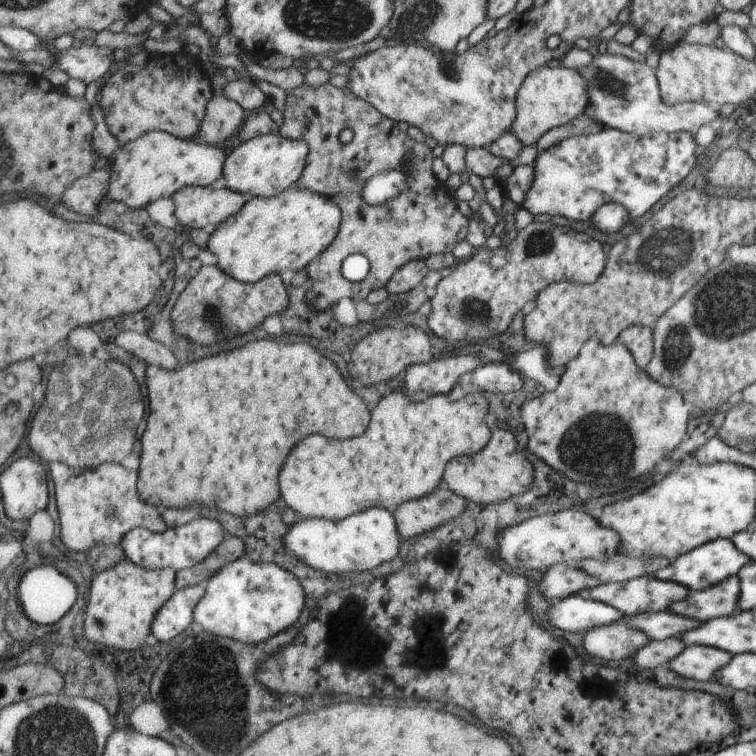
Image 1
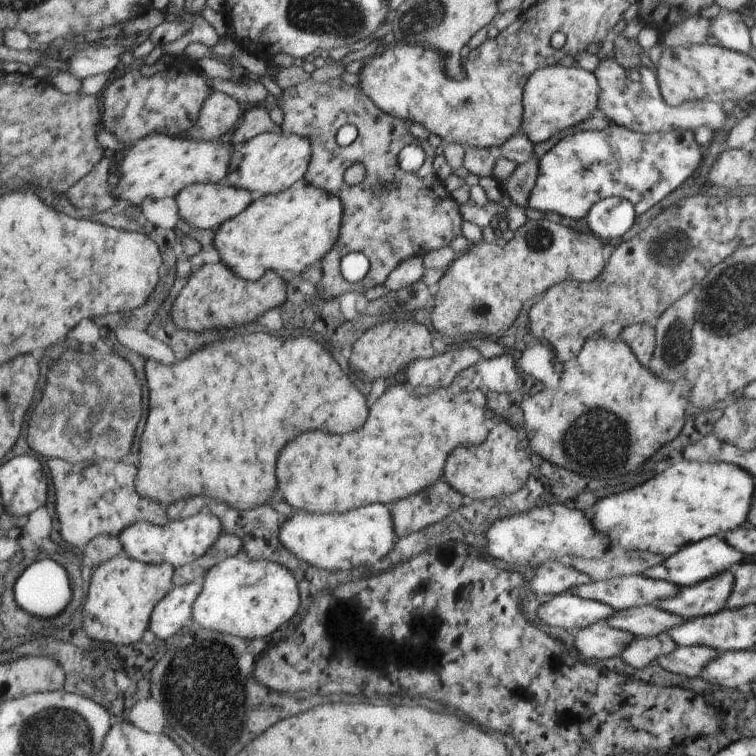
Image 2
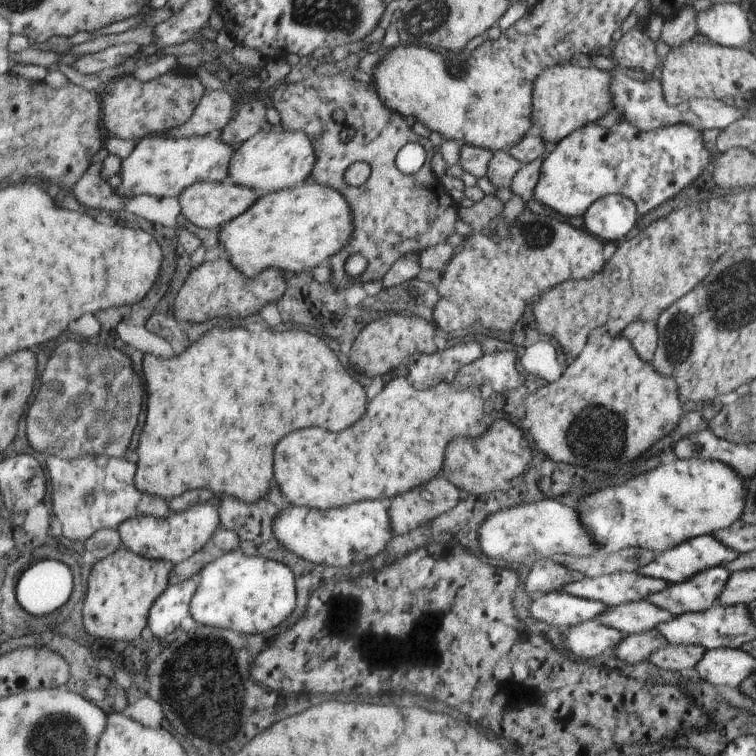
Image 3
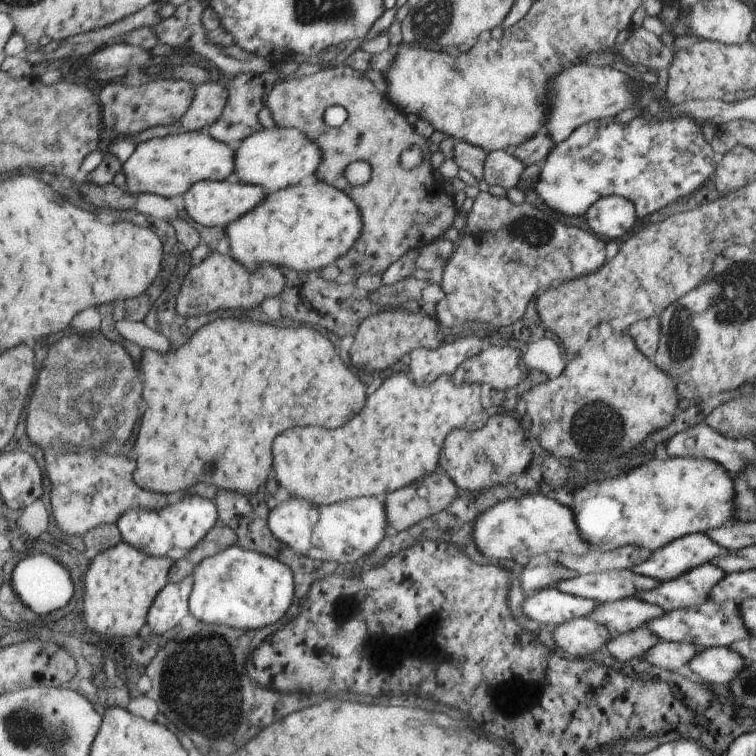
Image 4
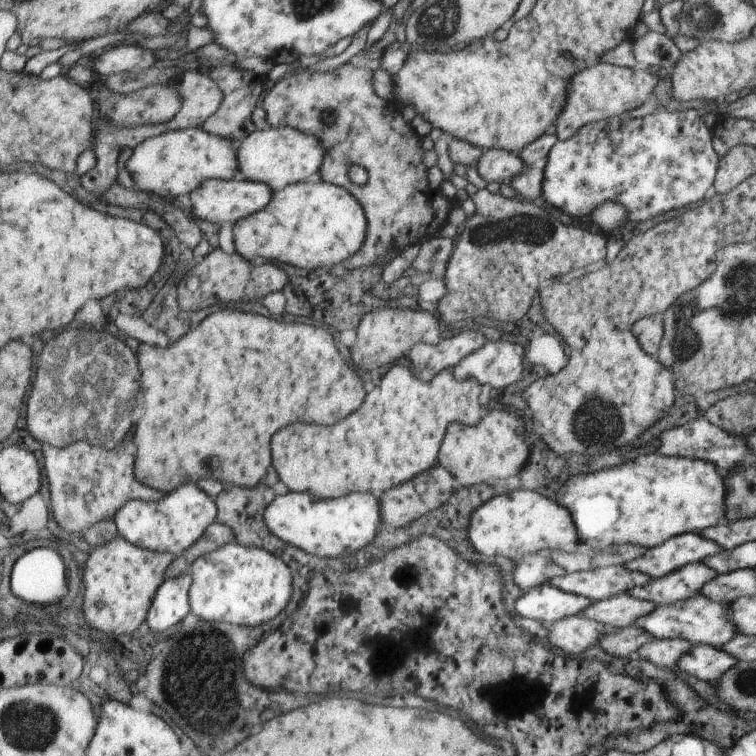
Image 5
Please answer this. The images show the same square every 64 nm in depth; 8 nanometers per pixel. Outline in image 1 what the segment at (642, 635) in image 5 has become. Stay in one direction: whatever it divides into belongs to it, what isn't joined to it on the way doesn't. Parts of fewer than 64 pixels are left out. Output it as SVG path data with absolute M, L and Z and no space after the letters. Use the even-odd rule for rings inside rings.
M667 638L666 640L654 640L640 648L632 659L638 668L656 668L663 664L670 666L674 658L678 658L686 650L686 644L679 638Z

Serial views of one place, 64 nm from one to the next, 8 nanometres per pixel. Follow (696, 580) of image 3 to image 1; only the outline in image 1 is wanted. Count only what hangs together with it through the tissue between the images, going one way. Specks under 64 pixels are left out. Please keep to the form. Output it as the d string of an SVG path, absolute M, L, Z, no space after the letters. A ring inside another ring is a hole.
M737 576L726 578L716 586L691 592L688 601L678 602L669 611L698 621L728 618L739 610L741 593L741 580Z

